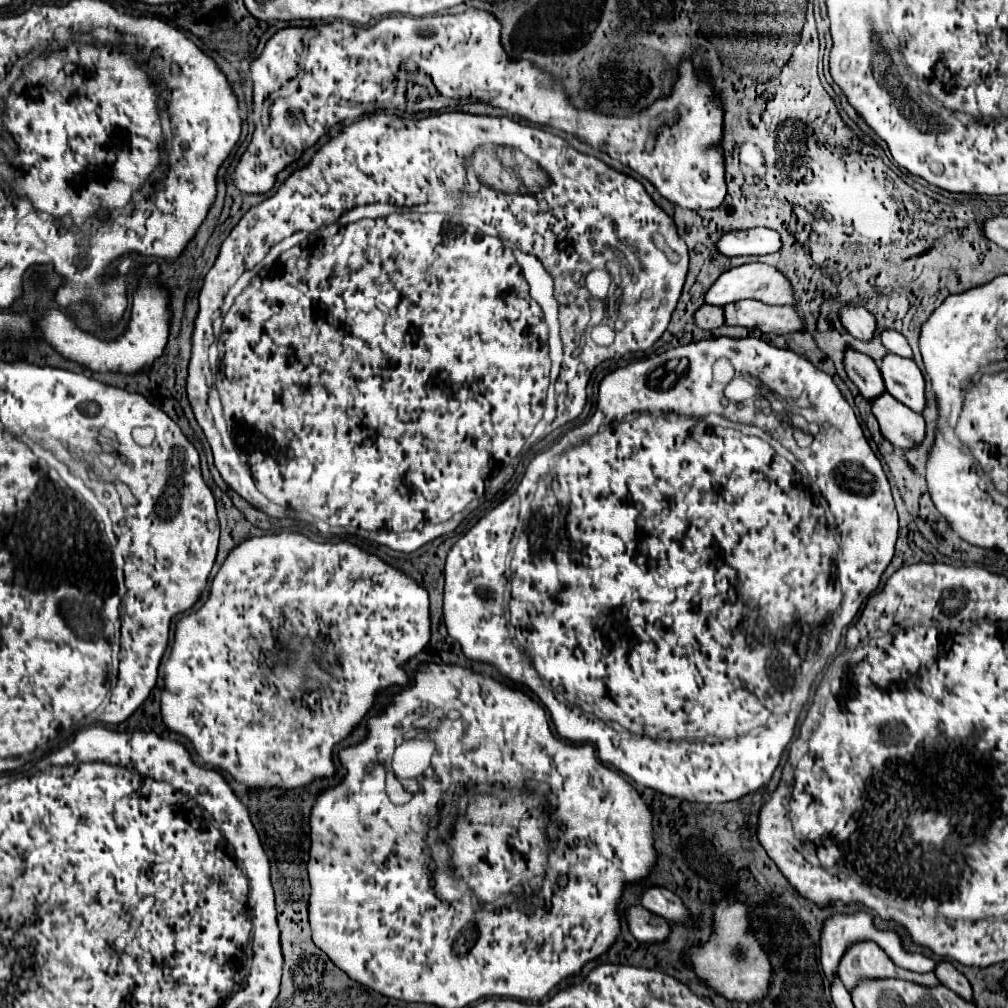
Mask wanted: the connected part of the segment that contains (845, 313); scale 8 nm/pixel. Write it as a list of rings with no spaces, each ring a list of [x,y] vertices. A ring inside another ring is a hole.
[[[841,306],[839,320],[851,336],[855,336],[859,340],[871,340],[873,330],[875,330],[875,318],[865,308],[861,308],[861,306]]]

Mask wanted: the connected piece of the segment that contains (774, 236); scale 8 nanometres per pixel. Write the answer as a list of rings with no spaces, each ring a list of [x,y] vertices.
[[[749,228],[749,230],[733,230],[723,234],[715,248],[723,256],[747,256],[747,254],[771,254],[781,246],[779,234],[769,228]]]

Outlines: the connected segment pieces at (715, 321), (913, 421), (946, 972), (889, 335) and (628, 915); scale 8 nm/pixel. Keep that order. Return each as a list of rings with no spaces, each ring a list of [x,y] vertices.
[[[703,304],[693,314],[693,322],[701,330],[715,330],[715,328],[719,328],[723,324],[723,308],[715,308],[715,306]]]
[[[889,392],[871,400],[871,410],[879,422],[881,434],[899,448],[911,448],[925,436],[925,420],[921,414],[899,404]]]
[[[937,962],[935,966],[935,976],[939,978],[939,982],[947,988],[951,988],[953,992],[957,992],[959,996],[963,996],[965,1000],[971,1000],[971,986],[967,984],[967,978],[951,964],[951,962]]]
[[[887,328],[887,330],[883,330],[883,332],[879,334],[879,338],[881,338],[881,344],[883,344],[889,352],[893,352],[893,354],[897,354],[897,356],[903,356],[903,358],[911,358],[911,356],[913,356],[913,354],[911,354],[911,348],[909,348],[909,344],[907,344],[907,340],[905,340],[905,336],[903,336],[901,332]]]
[[[629,906],[625,910],[625,920],[639,942],[663,942],[669,934],[669,922],[643,906]]]

